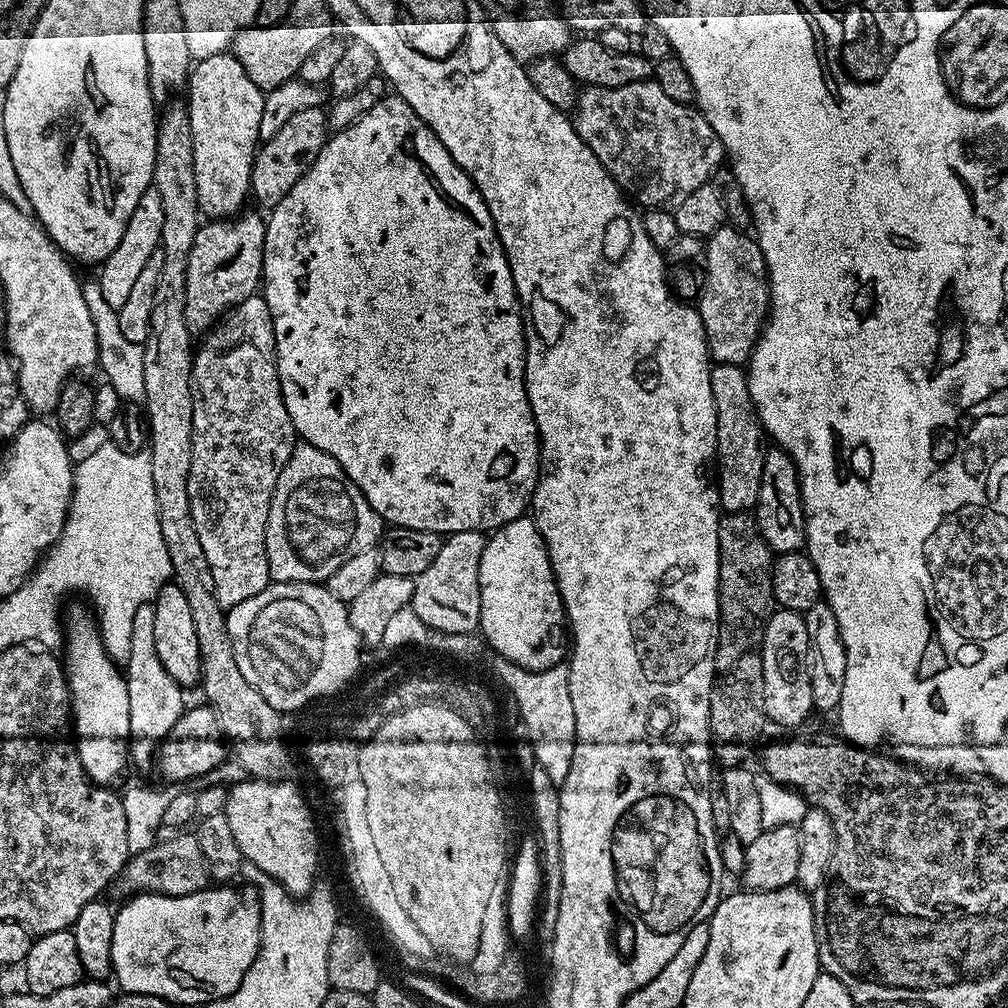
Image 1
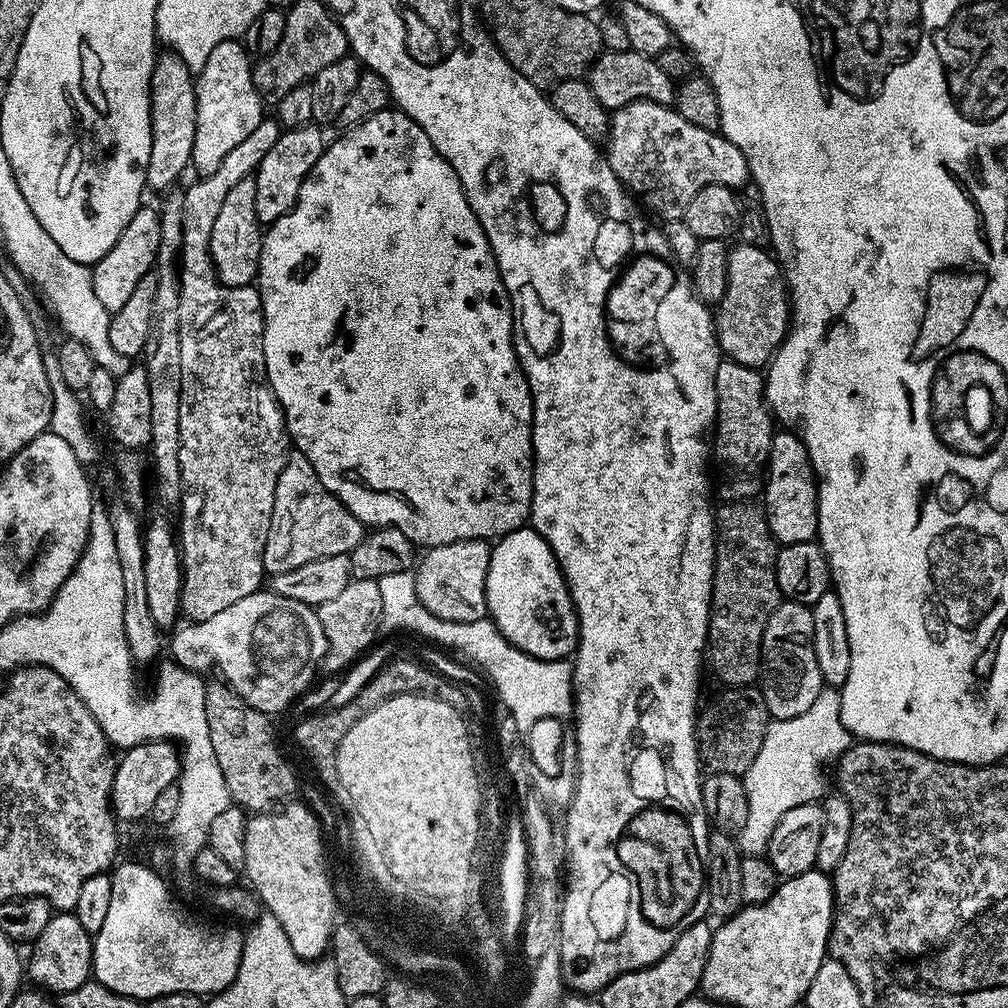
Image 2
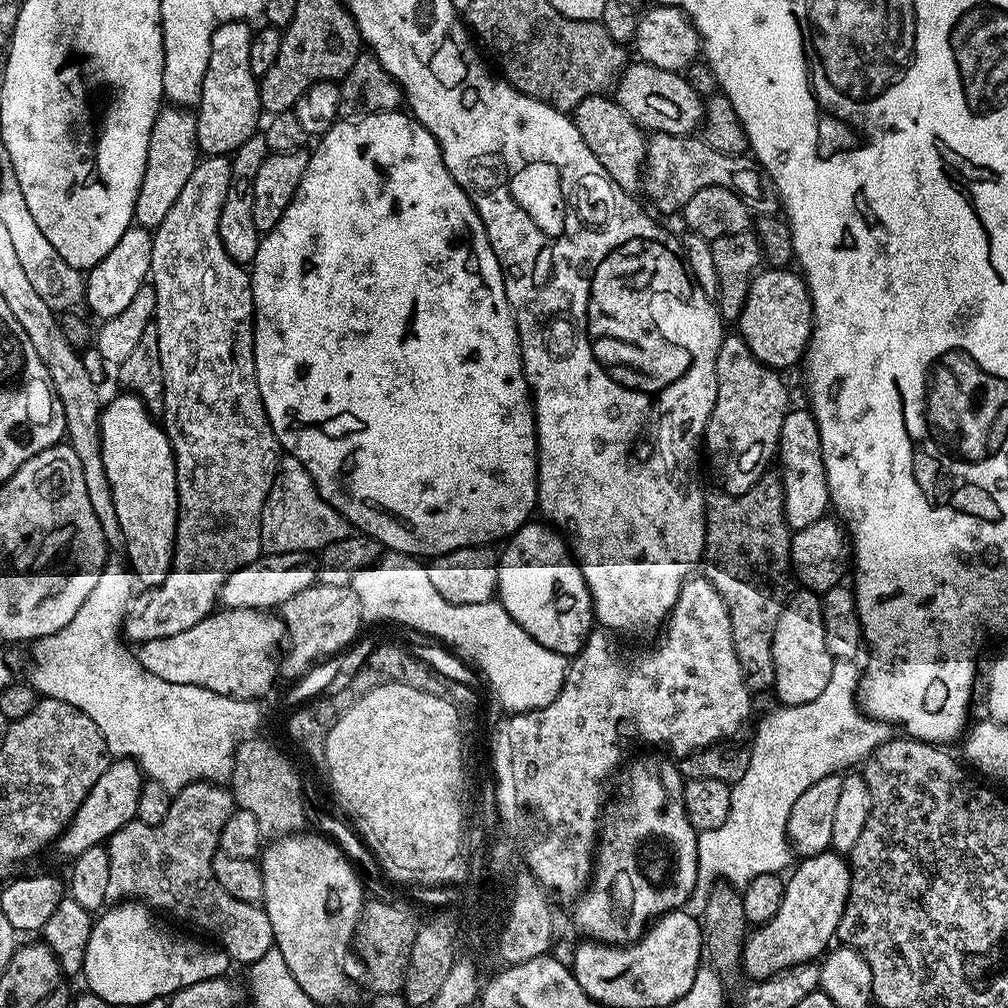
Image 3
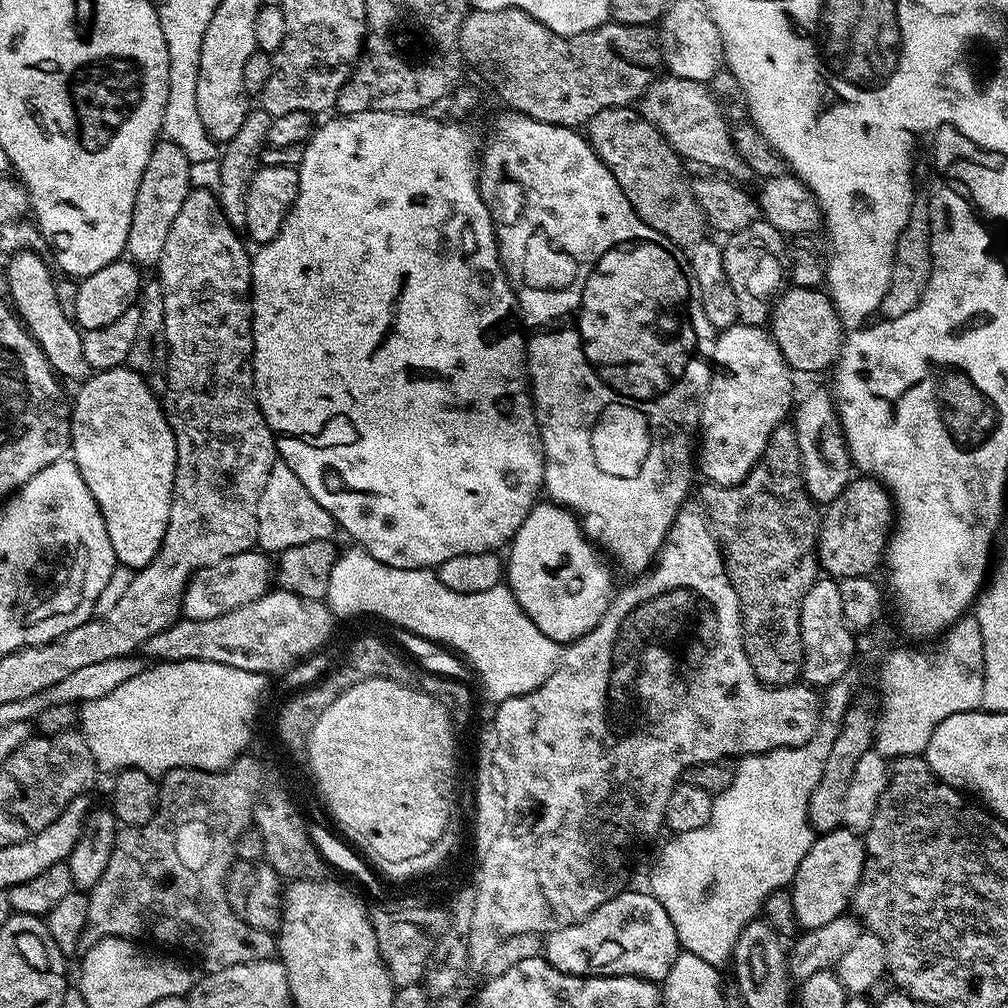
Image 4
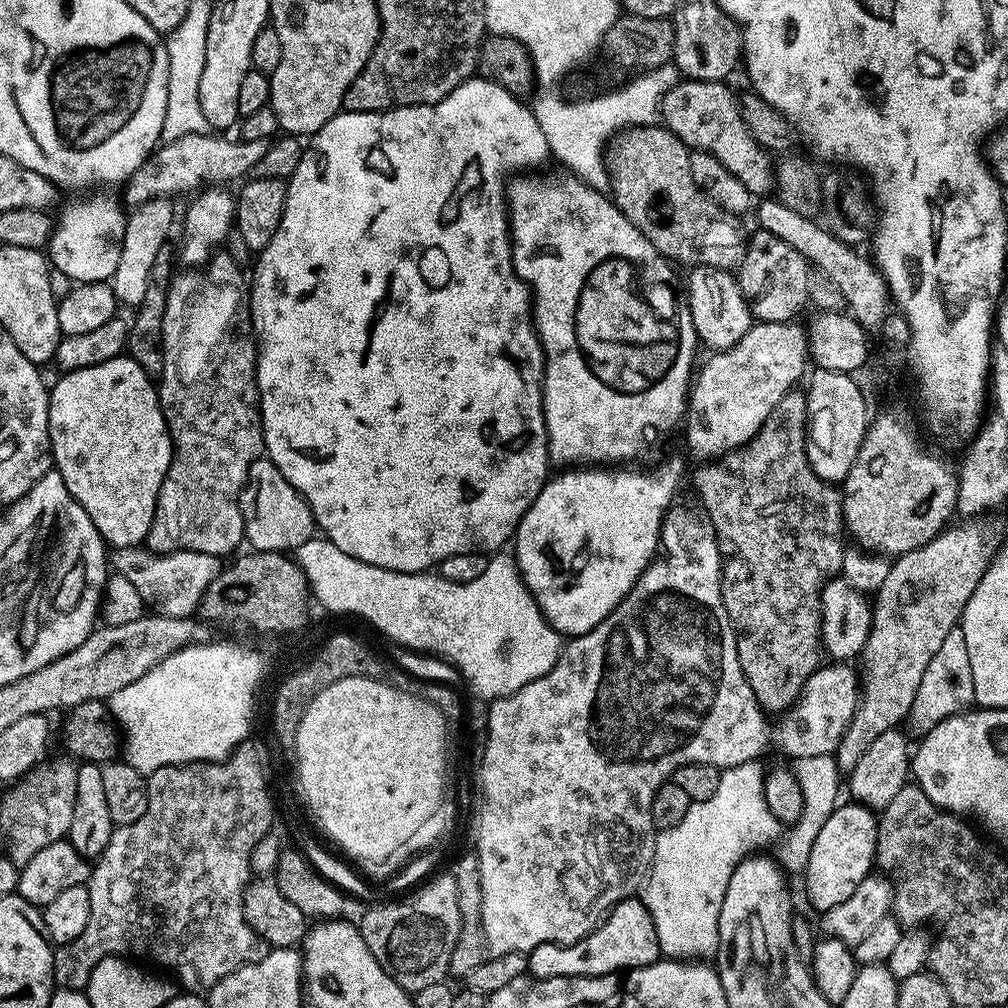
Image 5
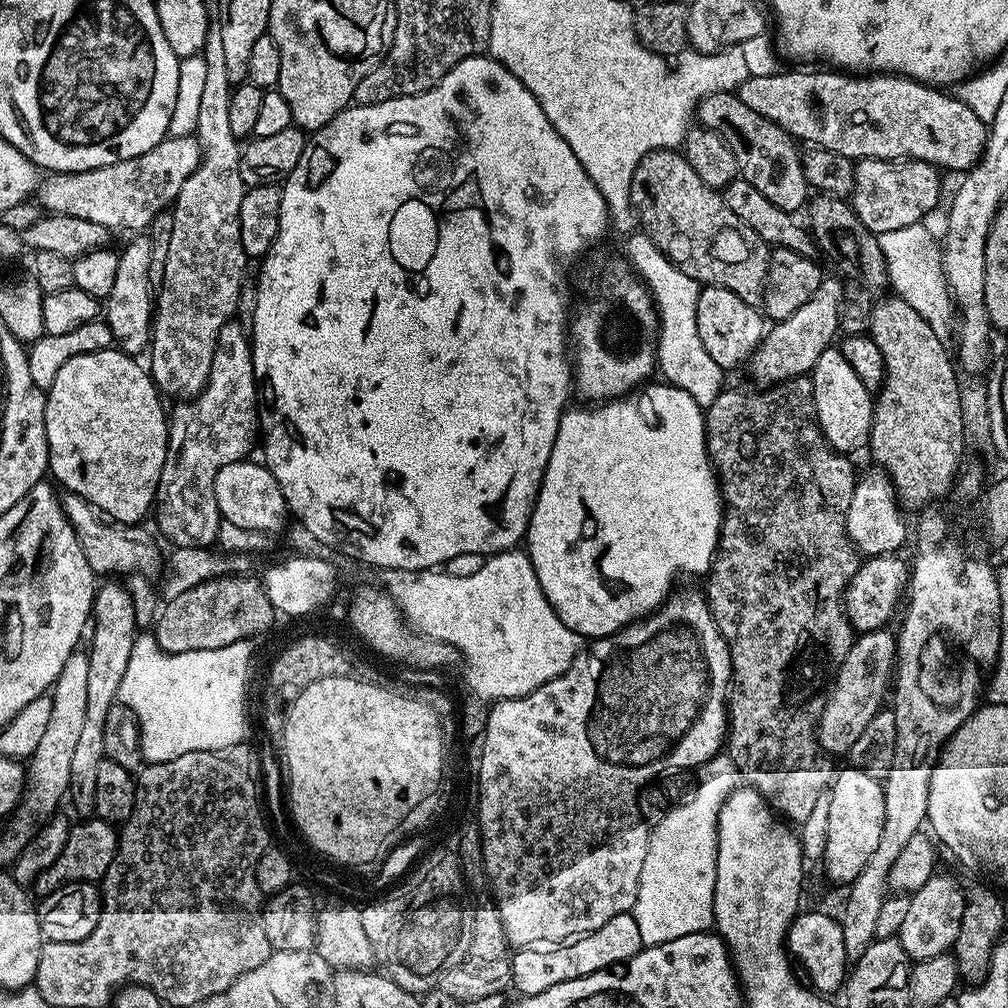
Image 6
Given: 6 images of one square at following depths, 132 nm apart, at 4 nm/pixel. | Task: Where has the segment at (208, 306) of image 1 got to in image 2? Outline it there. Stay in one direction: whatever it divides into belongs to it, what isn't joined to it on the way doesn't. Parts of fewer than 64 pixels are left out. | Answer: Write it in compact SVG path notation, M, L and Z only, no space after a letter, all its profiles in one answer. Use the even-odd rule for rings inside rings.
M255 175L242 178L238 186L233 186L230 194L226 194L222 201L222 211L218 213L218 219L214 222L214 230L210 234L210 254L212 265L216 268L216 277L226 285L227 288L238 286L249 286L257 279L260 270L260 245L262 243L262 225L258 214L254 210L254 190L256 189Z

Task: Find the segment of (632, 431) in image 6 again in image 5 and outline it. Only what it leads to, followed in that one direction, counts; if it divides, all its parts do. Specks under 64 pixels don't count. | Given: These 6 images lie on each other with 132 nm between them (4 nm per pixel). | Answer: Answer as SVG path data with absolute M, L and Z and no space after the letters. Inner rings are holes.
M668 460L665 464L658 465L653 472L627 472L626 469L627 467L624 466L576 466L571 470L561 471L564 472L561 476L553 475L544 483L544 488L538 494L538 498L534 498L530 510L526 510L522 522L516 527L514 537L516 565L520 568L522 578L534 602L538 602L542 614L548 619L548 625L555 632L560 633L561 637L575 638L594 630L594 626L598 626L598 622L602 622L602 618L610 615L614 606L618 606L618 602L622 602L622 598L630 594L638 578L648 569L649 564L657 555L656 548L658 549L660 544L660 525L664 522L664 513L677 499L676 491L680 488L680 475L683 474L684 468L676 460Z

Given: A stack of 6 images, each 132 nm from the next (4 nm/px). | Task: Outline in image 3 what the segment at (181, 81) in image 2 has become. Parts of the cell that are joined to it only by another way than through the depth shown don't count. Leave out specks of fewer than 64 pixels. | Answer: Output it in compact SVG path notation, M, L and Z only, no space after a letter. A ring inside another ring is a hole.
M161 107L150 130L150 146L146 150L146 170L142 186L138 190L134 220L139 227L155 230L160 225L162 218L166 218L167 212L170 211L170 206L178 202L178 194L182 194L182 186L186 186L190 174L194 174L197 163L196 116L187 108Z

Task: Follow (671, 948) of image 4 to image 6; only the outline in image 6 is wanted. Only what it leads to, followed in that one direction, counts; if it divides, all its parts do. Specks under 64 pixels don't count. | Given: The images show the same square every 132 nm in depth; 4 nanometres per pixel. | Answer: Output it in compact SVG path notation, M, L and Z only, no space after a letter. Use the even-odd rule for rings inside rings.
M631 912L614 914L610 922L598 926L598 930L588 932L571 942L560 942L541 950L539 947L521 948L510 956L512 965L511 987L517 988L520 996L542 994L542 990L550 990L558 982L570 982L574 978L589 976L601 972L604 968L614 968L624 961L634 958L640 949L645 947L642 934L638 934L638 922L634 922Z

